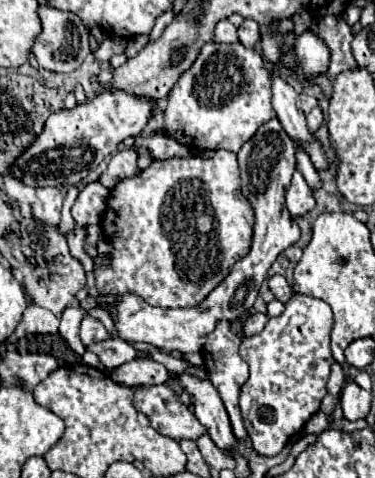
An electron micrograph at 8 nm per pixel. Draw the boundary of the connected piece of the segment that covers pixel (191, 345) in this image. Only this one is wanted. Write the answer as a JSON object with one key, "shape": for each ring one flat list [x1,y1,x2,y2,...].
{"shape":[[271,119,269,123,261,125,257,135,253,135,253,139,249,139,241,147,241,151,237,153,237,161,241,171,241,191,255,215,253,243,249,255,245,255,231,267,229,275,215,287,215,291,209,293,209,297,199,307,187,307,187,309,153,307,135,293,125,293,125,295,99,293,95,299,89,295,83,301,79,301,79,305,85,311,91,311,91,307,101,307,103,311,107,311,107,305,115,307,117,309,117,319,113,319,115,335,121,341,145,343,163,351,177,349,183,353,187,351,199,353,205,343,205,335,213,331,217,321,221,319,237,321,247,309,251,309,259,293,259,287,265,281,267,271,277,259,277,255,285,251,289,245,299,241,301,229,285,207,285,191,295,171,295,149,291,137,285,133,281,123,277,119]]}

